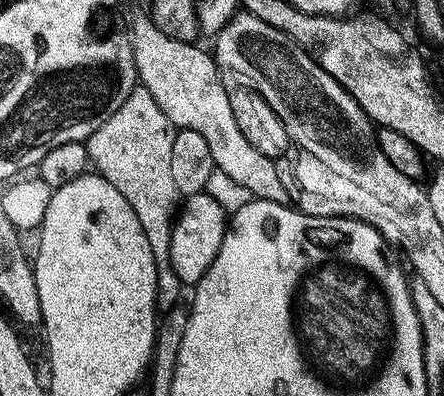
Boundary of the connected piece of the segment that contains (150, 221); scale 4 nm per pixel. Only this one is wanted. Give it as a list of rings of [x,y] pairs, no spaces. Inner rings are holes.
[[[135,88],[128,102],[86,143],[88,159],[95,171],[111,182],[127,198],[148,237],[157,266],[159,313],[166,314],[178,304],[184,285],[171,262],[171,240],[180,208],[180,197],[173,179],[173,143],[176,129],[159,108],[147,88]]]

